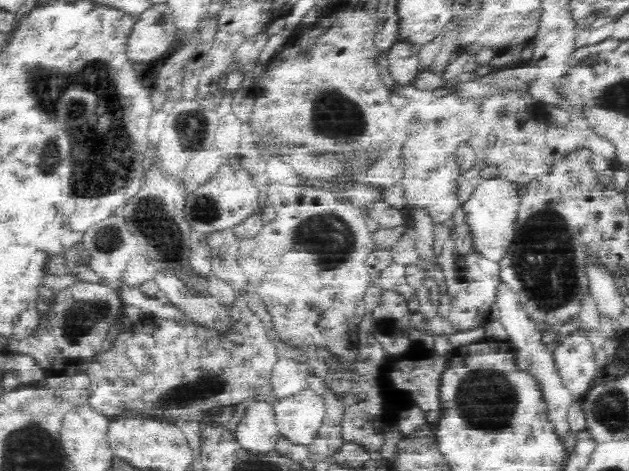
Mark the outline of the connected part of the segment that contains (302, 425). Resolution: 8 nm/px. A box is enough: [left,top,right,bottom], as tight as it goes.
[272,387,326,449]

